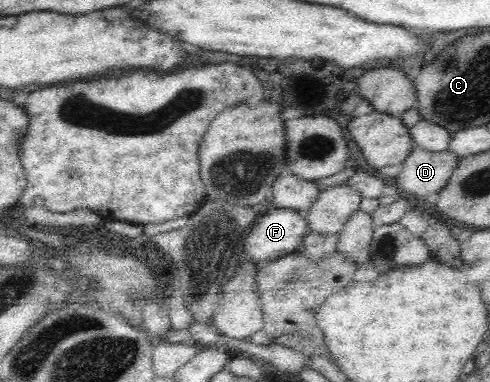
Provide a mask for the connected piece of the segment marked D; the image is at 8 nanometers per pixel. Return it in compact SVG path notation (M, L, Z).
M414 147L403 161L401 172L394 181L404 189L404 196L424 200L427 195L438 193L448 183L460 160L458 154L450 150L431 152Z

